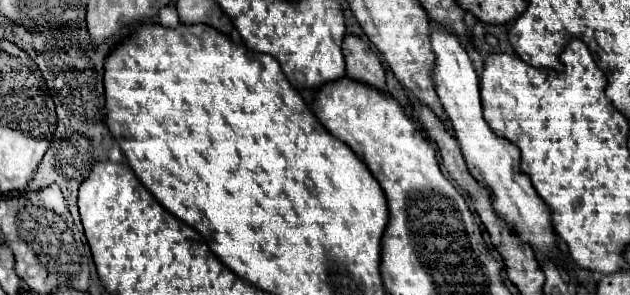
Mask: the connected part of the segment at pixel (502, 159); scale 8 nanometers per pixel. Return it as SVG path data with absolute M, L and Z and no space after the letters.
M430 22L430 46L434 52L434 68L432 68L434 88L448 114L448 120L452 122L452 130L462 148L468 170L482 186L492 190L496 212L504 216L504 220L512 224L514 232L534 248L536 258L554 258L556 254L552 250L556 246L556 236L550 224L550 210L536 194L530 178L522 174L520 150L514 148L516 144L498 136L484 120L478 92L478 74L466 54L466 48L462 46L460 38L454 32L446 30L436 22Z

